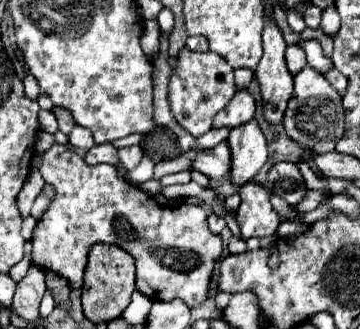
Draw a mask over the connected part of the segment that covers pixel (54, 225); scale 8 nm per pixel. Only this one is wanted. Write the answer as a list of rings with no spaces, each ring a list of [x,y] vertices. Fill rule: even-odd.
[[[54,143],[42,159],[40,173],[46,183],[54,185],[56,195],[34,227],[32,237],[32,263],[58,273],[68,279],[70,287],[80,289],[84,281],[84,267],[88,261],[88,251],[96,243],[112,243],[128,251],[136,263],[136,289],[144,295],[156,295],[160,301],[182,299],[188,307],[198,307],[210,297],[210,281],[214,273],[214,263],[222,253],[222,239],[206,227],[206,209],[194,203],[182,203],[176,207],[162,207],[154,201],[152,195],[132,187],[122,177],[118,177],[112,165],[88,165],[80,155],[70,147]]]

